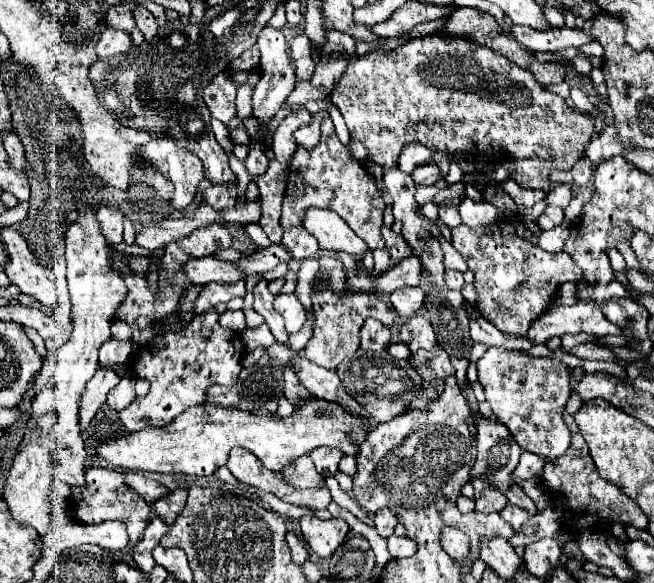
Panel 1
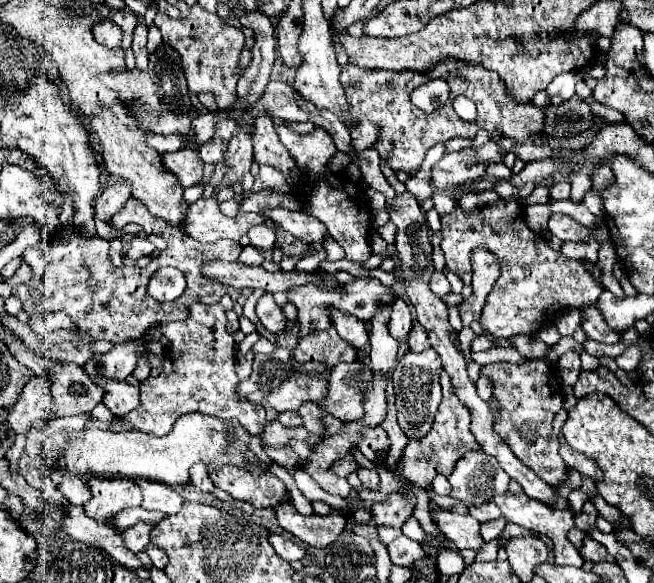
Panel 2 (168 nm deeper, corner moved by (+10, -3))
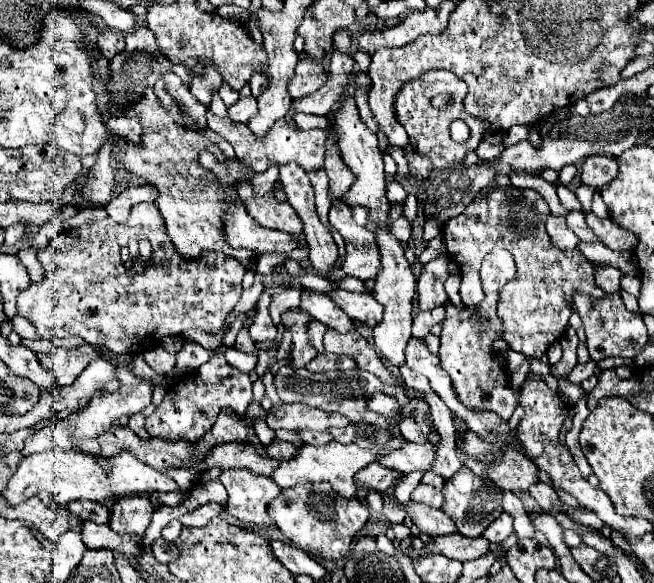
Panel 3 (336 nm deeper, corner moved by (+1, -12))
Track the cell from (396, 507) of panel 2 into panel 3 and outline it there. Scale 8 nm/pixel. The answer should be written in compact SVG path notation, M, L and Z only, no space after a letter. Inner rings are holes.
M421 482L421 484L415 488L415 492L411 494L411 500L425 502L425 504L429 504L429 506L433 506L433 508L441 508L441 504L443 504L443 492L437 490L437 488L433 488L433 486L429 486L429 484L423 484L423 482Z

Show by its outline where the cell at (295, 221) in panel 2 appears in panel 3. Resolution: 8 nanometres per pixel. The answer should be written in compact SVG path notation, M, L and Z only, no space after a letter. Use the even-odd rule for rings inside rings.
M239 182L237 188L247 214L261 226L265 228L273 228L273 230L281 230L281 232L289 232L295 236L303 234L301 228L301 220L299 216L293 212L293 206L289 202L275 202L273 192L267 192L263 196L255 196L251 182Z

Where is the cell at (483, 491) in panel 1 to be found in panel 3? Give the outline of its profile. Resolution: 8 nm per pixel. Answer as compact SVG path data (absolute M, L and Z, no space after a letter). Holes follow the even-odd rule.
M503 512L497 520L493 520L493 524L489 524L489 528L485 528L483 538L487 538L491 544L499 544L511 534L513 534L513 518L507 512Z

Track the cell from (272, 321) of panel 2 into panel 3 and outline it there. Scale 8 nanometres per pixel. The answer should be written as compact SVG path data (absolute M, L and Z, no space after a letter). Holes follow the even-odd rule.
M263 292L255 306L253 322L249 326L249 334L253 342L269 342L269 340L275 340L277 336L277 328L273 326L271 316L269 316L269 304L271 304L271 296L269 292Z

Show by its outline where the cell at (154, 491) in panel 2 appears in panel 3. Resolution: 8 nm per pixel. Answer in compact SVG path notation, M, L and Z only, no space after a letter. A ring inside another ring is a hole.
M209 502L209 504L203 504L199 506L197 510L189 512L183 516L183 526L197 526L197 528L203 528L207 526L209 520L217 518L221 514L221 504L215 504L215 502Z

